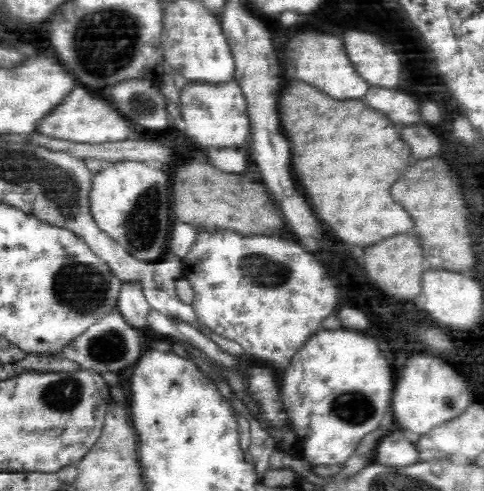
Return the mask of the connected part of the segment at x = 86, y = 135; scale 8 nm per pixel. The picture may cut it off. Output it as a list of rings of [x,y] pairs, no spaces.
[[[74,87],[74,93],[64,99],[60,106],[56,107],[48,117],[41,119],[36,130],[46,137],[64,139],[72,143],[86,143],[98,145],[100,143],[114,143],[128,139],[130,123],[120,111],[114,111],[112,105],[108,105],[104,99],[94,97],[90,91],[82,87]]]

